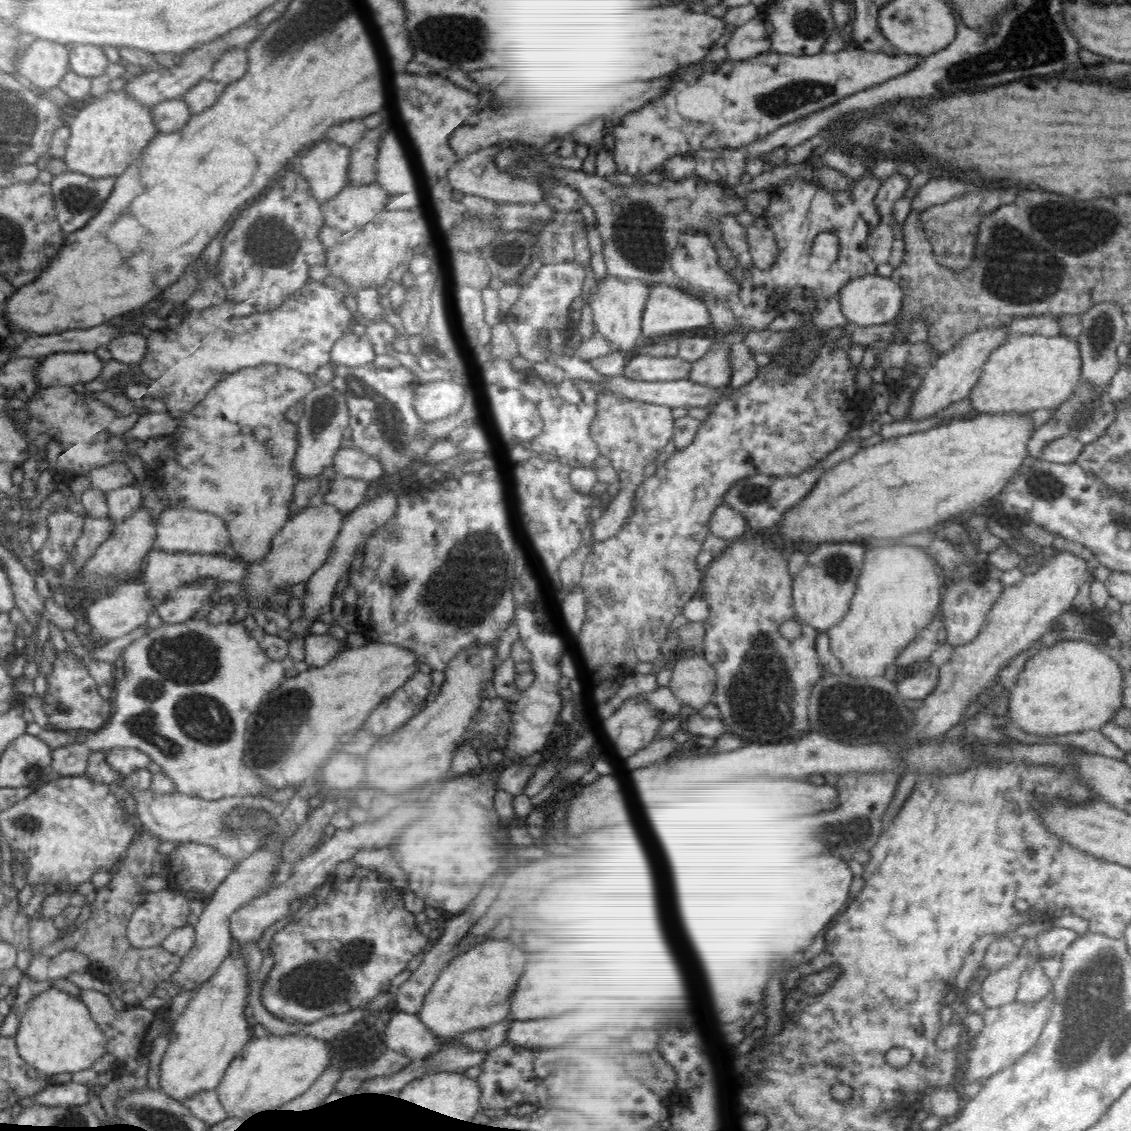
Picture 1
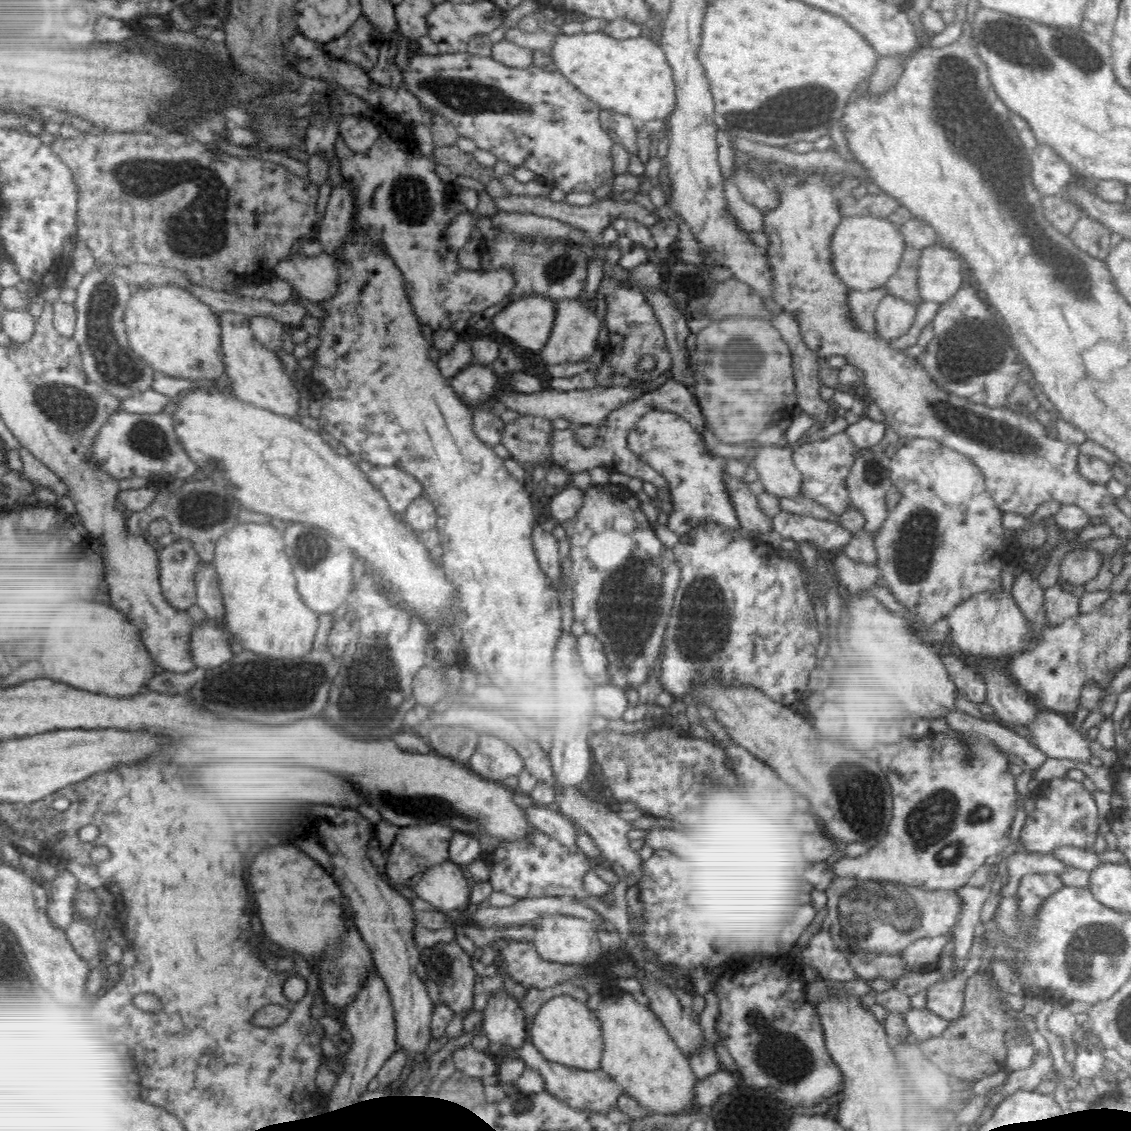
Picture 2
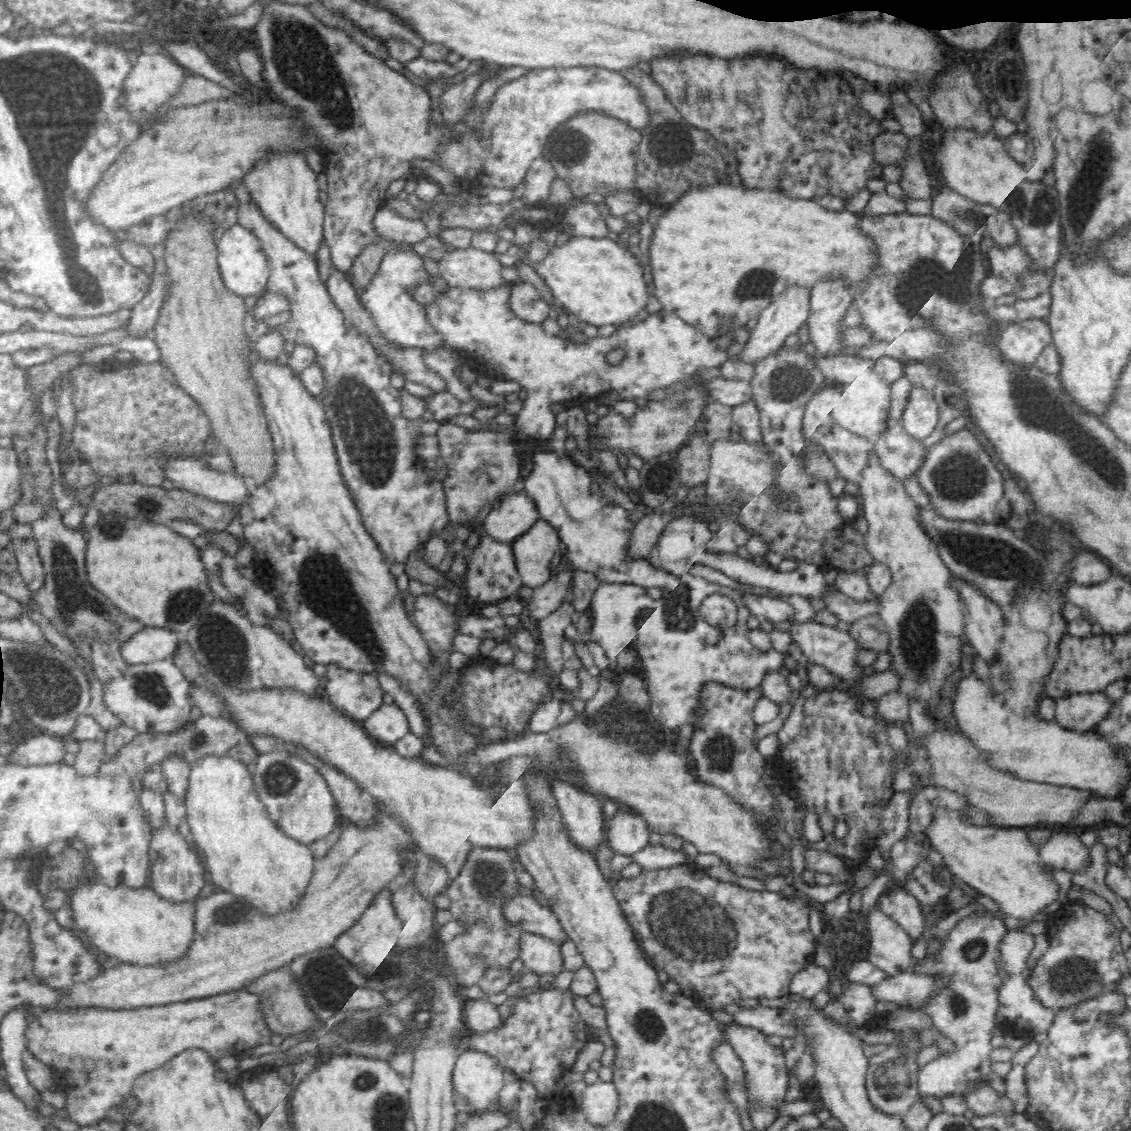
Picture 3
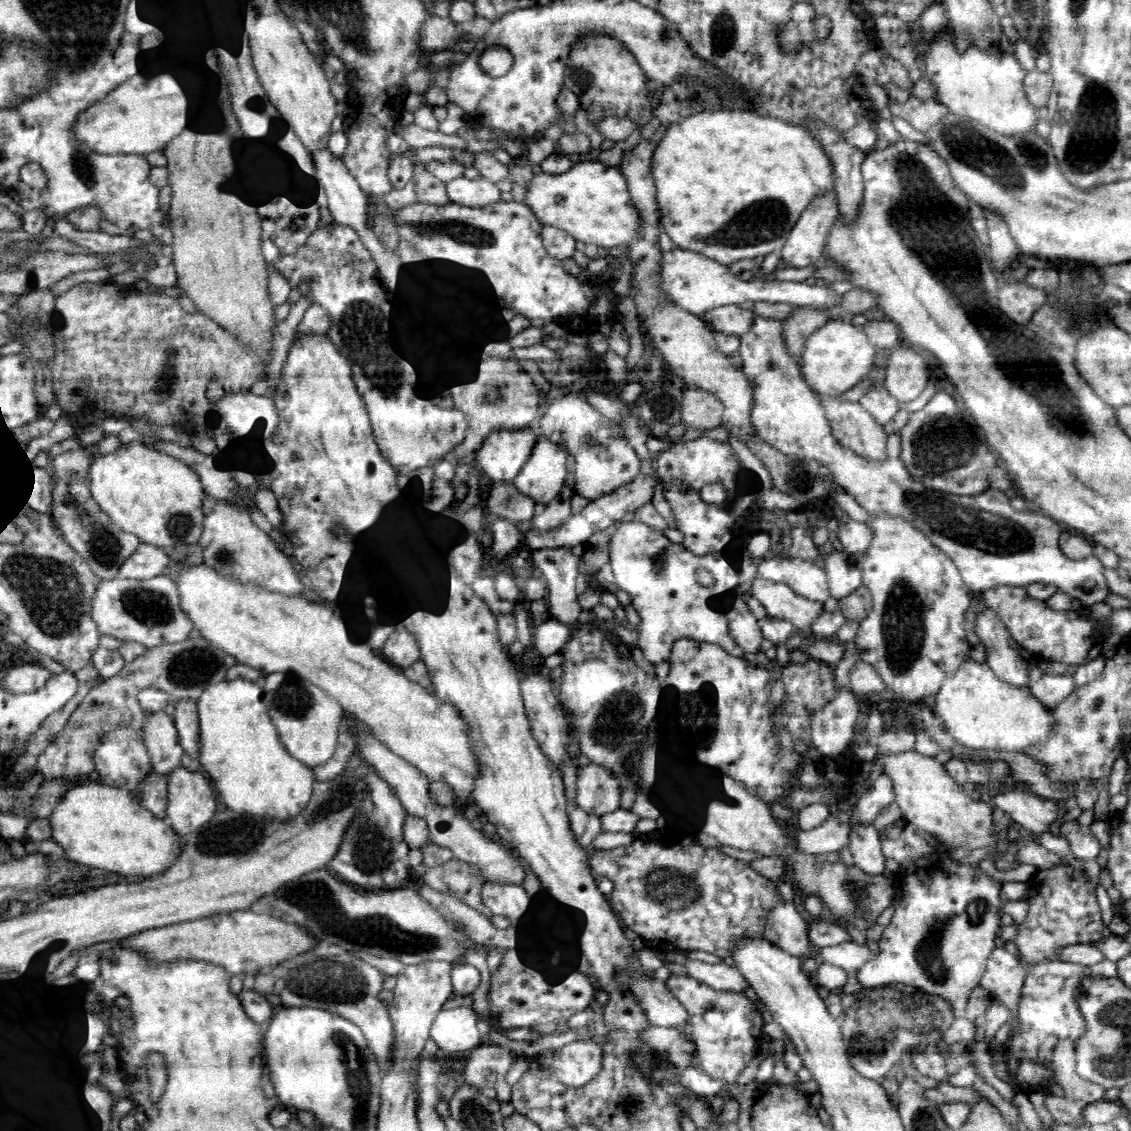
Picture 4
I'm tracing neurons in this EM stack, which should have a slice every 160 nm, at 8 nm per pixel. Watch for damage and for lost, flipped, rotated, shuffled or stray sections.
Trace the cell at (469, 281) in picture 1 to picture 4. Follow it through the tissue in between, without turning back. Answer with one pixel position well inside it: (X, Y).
(702, 409)

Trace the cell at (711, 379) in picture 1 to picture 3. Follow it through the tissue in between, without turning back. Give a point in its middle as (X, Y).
(439, 628)

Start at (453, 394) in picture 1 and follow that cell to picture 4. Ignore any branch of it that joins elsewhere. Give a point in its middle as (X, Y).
(781, 601)

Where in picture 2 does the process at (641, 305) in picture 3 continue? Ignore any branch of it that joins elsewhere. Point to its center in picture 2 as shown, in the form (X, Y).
(630, 76)

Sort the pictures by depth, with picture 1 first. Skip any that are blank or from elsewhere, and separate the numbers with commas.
1, 2, 4, 3

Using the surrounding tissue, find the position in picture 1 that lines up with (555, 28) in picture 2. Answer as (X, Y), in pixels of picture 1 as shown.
(691, 17)

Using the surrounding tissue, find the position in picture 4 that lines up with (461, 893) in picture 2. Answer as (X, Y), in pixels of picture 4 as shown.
(475, 1025)

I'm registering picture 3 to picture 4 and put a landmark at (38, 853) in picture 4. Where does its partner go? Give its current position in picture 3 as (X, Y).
(37, 932)

